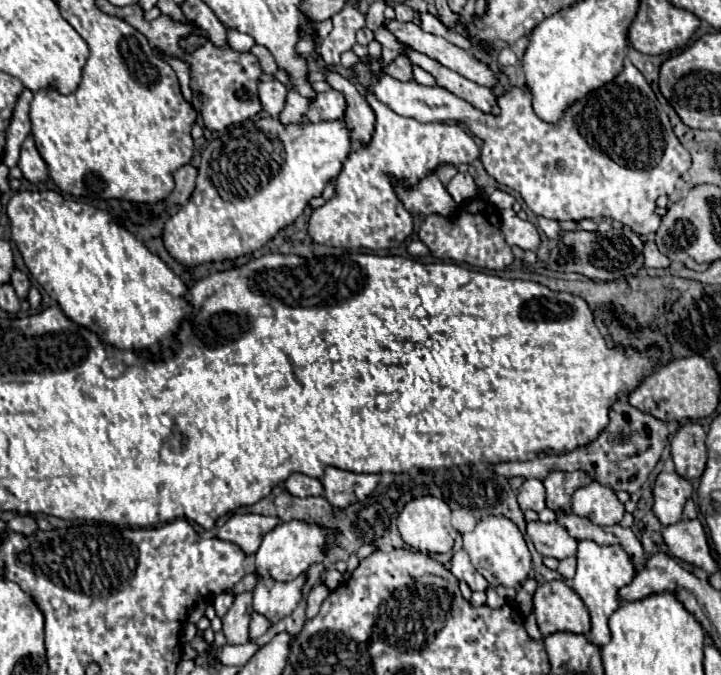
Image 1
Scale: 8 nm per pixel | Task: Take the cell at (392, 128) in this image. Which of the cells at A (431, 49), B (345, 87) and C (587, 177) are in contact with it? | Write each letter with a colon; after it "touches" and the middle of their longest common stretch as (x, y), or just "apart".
A: apart
B: touches (374, 120)
C: touches (402, 114)

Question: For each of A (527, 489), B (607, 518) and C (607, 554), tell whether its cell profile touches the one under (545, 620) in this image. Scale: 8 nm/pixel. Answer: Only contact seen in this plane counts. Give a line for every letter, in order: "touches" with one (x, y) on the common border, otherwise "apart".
A: apart
B: apart
C: touches (583, 604)

